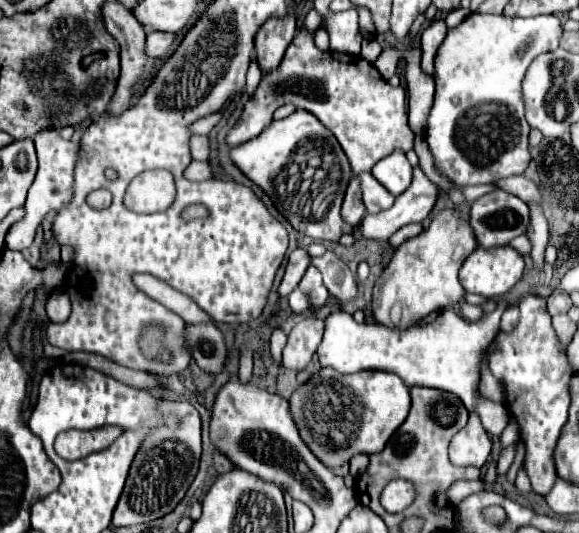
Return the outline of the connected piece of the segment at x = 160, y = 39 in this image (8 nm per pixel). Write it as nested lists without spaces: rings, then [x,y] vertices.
[[[150,32],[146,38],[146,52],[150,58],[170,58],[180,44],[178,34]]]

